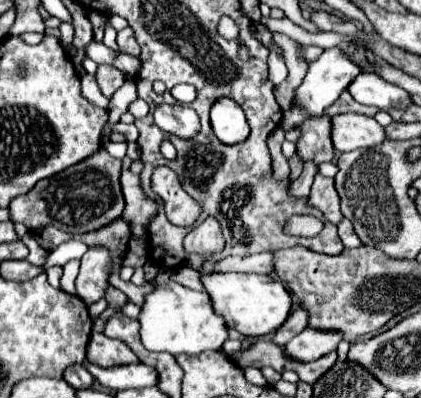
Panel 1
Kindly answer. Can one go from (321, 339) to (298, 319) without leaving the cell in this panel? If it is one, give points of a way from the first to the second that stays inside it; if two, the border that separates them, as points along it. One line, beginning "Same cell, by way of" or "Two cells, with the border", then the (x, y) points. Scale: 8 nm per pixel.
Two cells, with the border (284, 347), (284, 345), (287, 345), (295, 336), (298, 336), (308, 327)

